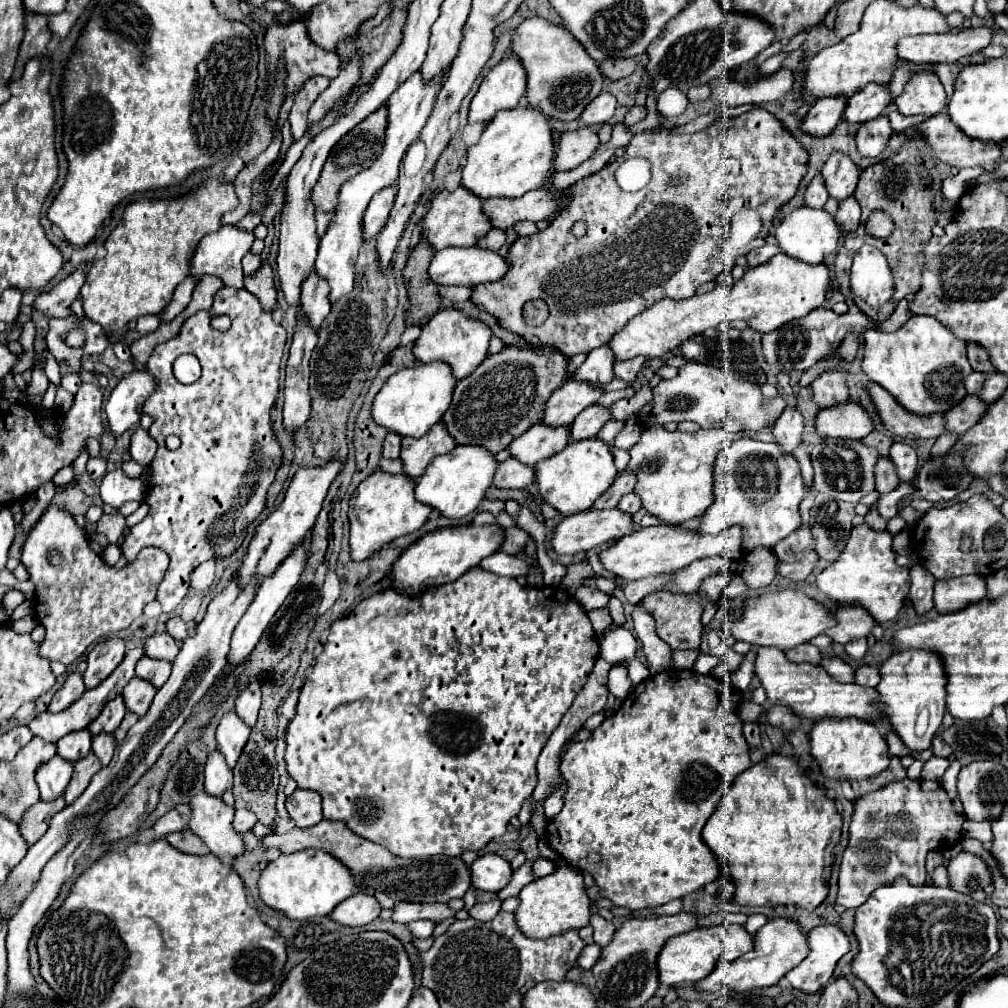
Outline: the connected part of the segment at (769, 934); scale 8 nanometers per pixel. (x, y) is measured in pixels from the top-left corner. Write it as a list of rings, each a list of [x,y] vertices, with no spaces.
[[[776,917],[770,919],[762,929],[758,929],[754,939],[754,951],[742,955],[738,961],[720,961],[714,973],[710,973],[704,981],[696,983],[696,989],[700,991],[732,989],[742,993],[754,987],[770,987],[776,985],[790,969],[800,965],[806,953],[810,953],[810,945],[808,945],[808,935],[802,931],[800,923],[788,917]]]

